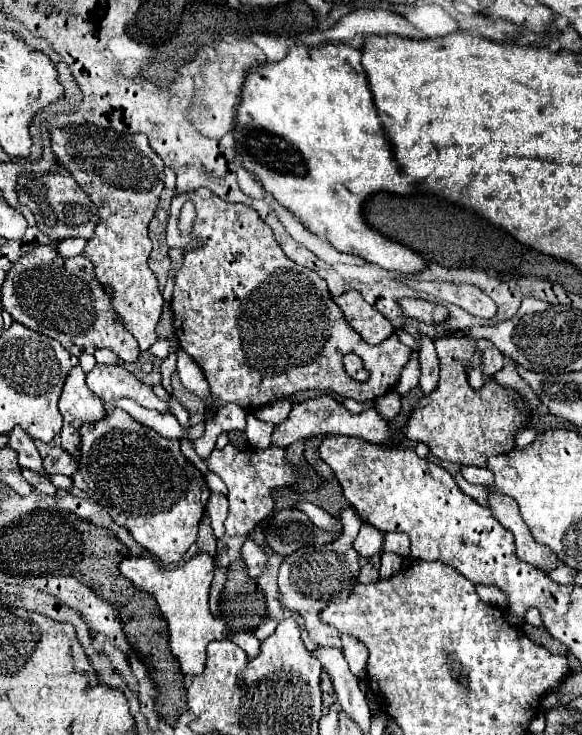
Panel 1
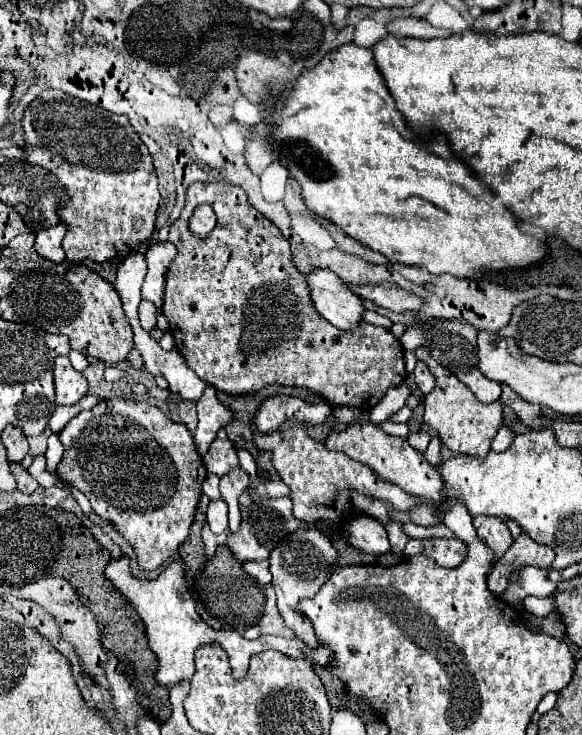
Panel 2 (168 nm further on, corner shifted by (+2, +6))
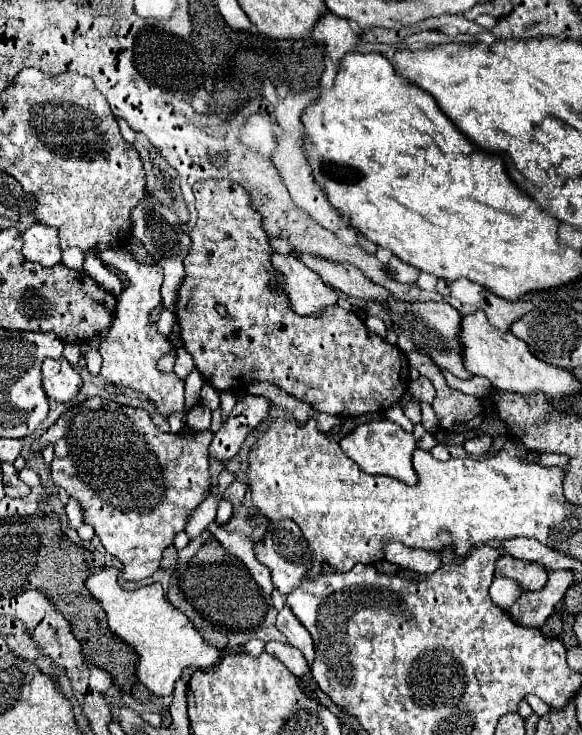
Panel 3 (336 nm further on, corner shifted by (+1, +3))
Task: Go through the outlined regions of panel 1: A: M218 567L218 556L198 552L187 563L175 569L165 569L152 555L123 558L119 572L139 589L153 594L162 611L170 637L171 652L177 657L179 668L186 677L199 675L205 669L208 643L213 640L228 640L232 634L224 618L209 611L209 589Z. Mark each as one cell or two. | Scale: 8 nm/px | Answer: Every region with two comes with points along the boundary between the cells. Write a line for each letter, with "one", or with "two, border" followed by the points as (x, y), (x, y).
A: one

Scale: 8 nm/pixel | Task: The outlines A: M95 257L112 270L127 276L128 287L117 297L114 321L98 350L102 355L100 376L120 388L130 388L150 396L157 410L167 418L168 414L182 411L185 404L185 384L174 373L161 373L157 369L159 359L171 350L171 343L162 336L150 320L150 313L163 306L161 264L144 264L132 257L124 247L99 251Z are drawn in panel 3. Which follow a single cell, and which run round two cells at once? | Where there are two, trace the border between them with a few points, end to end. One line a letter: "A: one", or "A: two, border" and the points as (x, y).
A: one

